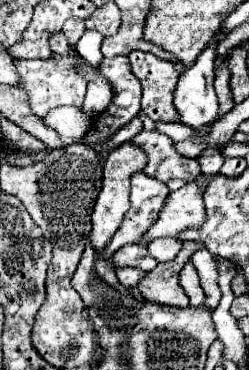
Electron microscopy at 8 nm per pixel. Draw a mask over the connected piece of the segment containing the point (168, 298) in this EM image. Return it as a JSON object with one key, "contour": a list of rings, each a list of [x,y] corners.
{"contour":[[[184,242],[180,254],[164,264],[158,264],[148,276],[140,280],[140,292],[144,298],[150,302],[162,304],[162,306],[176,306],[176,308],[186,308],[188,306],[188,296],[184,294],[178,272],[182,270],[182,264],[186,264],[191,259],[196,250],[204,249],[205,246],[199,242]]]}

